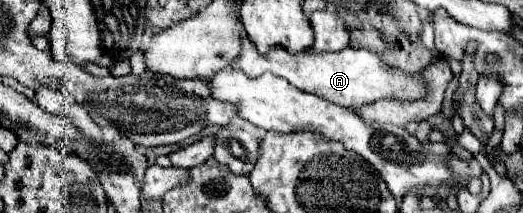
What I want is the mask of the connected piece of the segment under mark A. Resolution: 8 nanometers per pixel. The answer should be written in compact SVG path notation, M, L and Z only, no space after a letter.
M242 40L242 56L232 60L232 68L240 68L246 76L262 76L264 72L272 72L274 76L286 78L290 84L300 88L302 92L316 94L328 102L360 108L362 104L370 104L382 98L400 98L400 100L416 100L424 96L424 82L418 74L406 74L398 68L388 68L382 60L368 50L344 48L340 52L300 52L292 54L284 46L274 46L266 54L260 54L252 40Z

